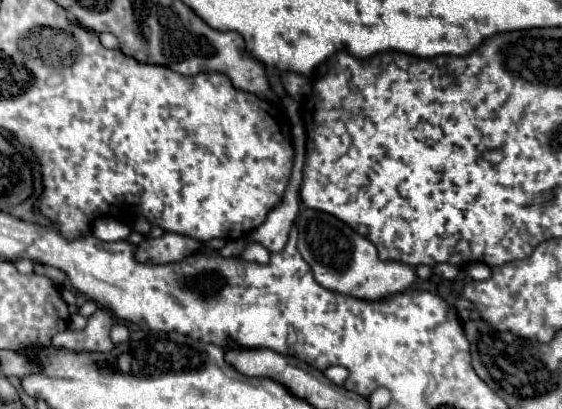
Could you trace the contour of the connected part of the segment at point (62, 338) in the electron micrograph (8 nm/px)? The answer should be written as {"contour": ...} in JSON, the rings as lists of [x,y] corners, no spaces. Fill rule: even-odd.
{"contour":[[[98,308],[82,330],[70,330],[54,334],[52,344],[74,350],[74,352],[108,352],[114,348],[110,340],[110,328],[114,326],[114,316],[106,308]]]}

